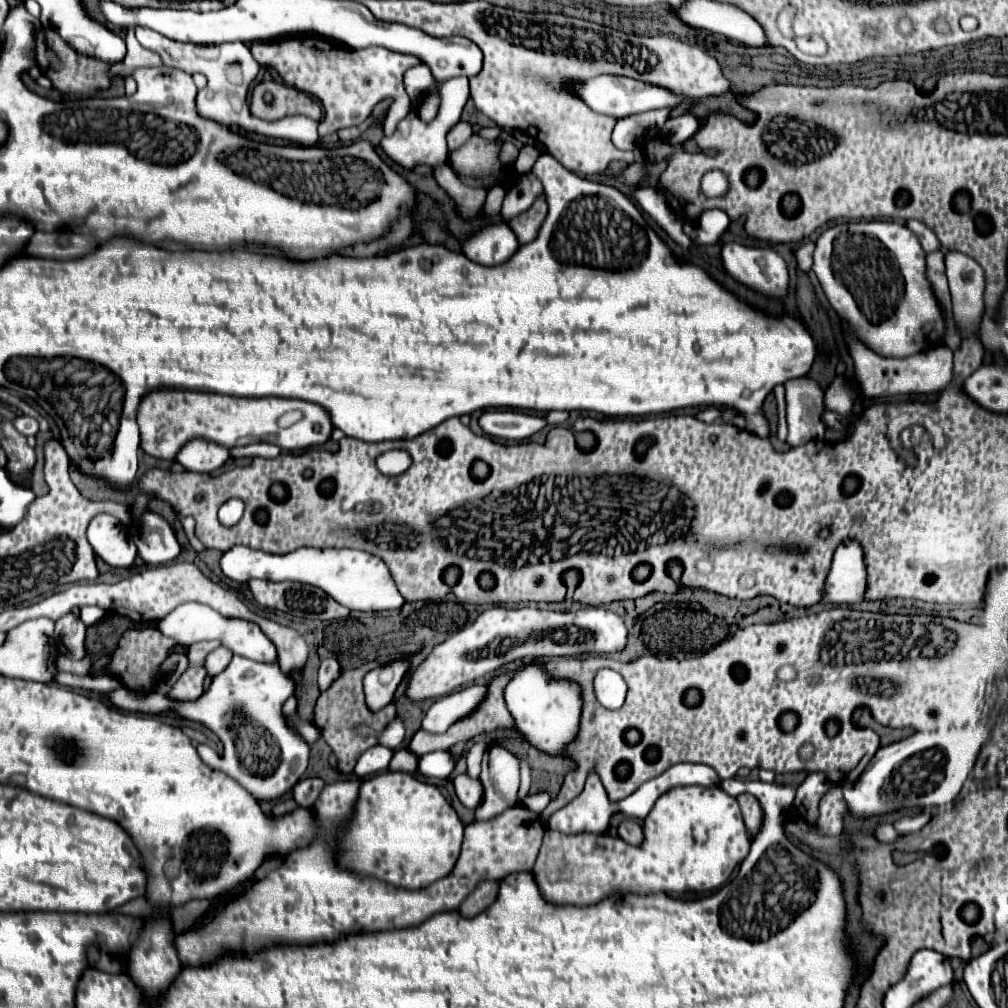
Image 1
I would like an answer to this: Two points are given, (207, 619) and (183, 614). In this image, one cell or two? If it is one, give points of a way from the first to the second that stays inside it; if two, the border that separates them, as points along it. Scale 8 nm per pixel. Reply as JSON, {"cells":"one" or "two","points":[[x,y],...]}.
{"cells":"one","points":[[195,619]]}

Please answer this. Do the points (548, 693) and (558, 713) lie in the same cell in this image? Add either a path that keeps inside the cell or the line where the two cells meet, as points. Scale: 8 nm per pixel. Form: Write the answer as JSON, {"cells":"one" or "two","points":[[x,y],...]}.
{"cells":"one","points":[[542,714]]}

